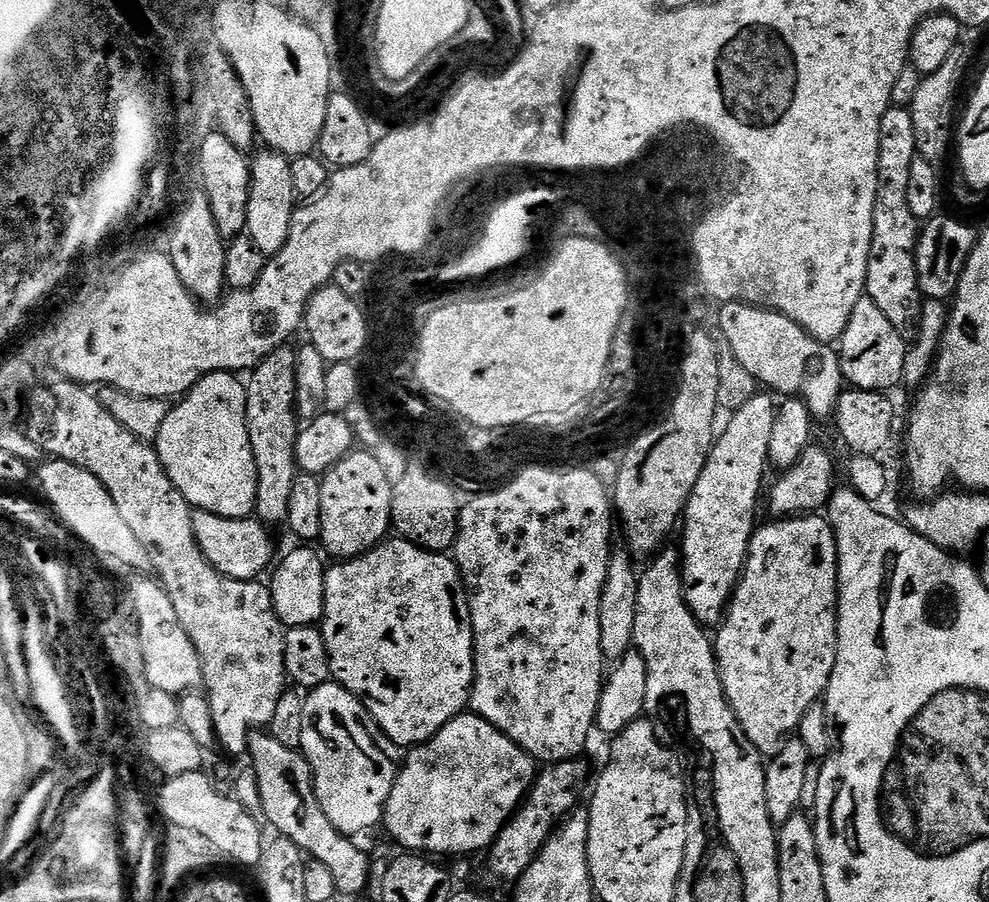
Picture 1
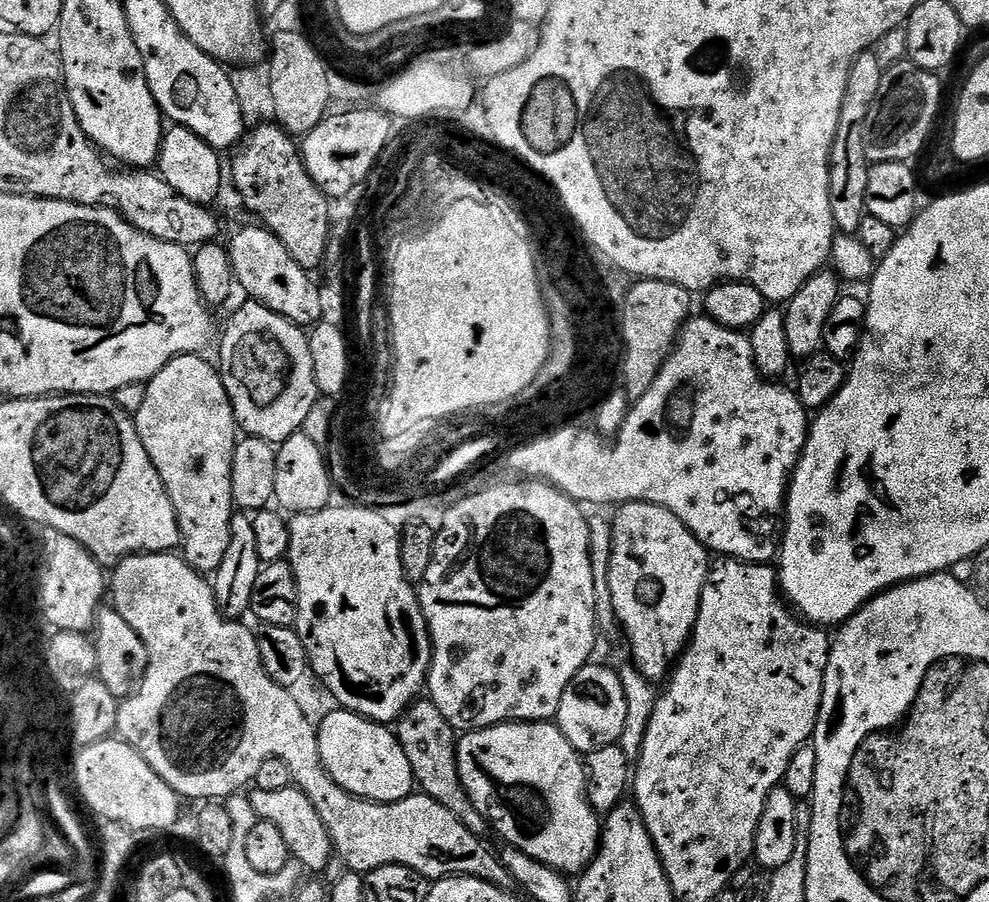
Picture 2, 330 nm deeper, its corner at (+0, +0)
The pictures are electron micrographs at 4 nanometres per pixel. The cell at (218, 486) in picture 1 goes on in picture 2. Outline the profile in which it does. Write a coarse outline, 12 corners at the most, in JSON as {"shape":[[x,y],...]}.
{"shape":[[193,354],[146,385],[138,438],[174,502],[182,555],[230,547],[238,425]]}

